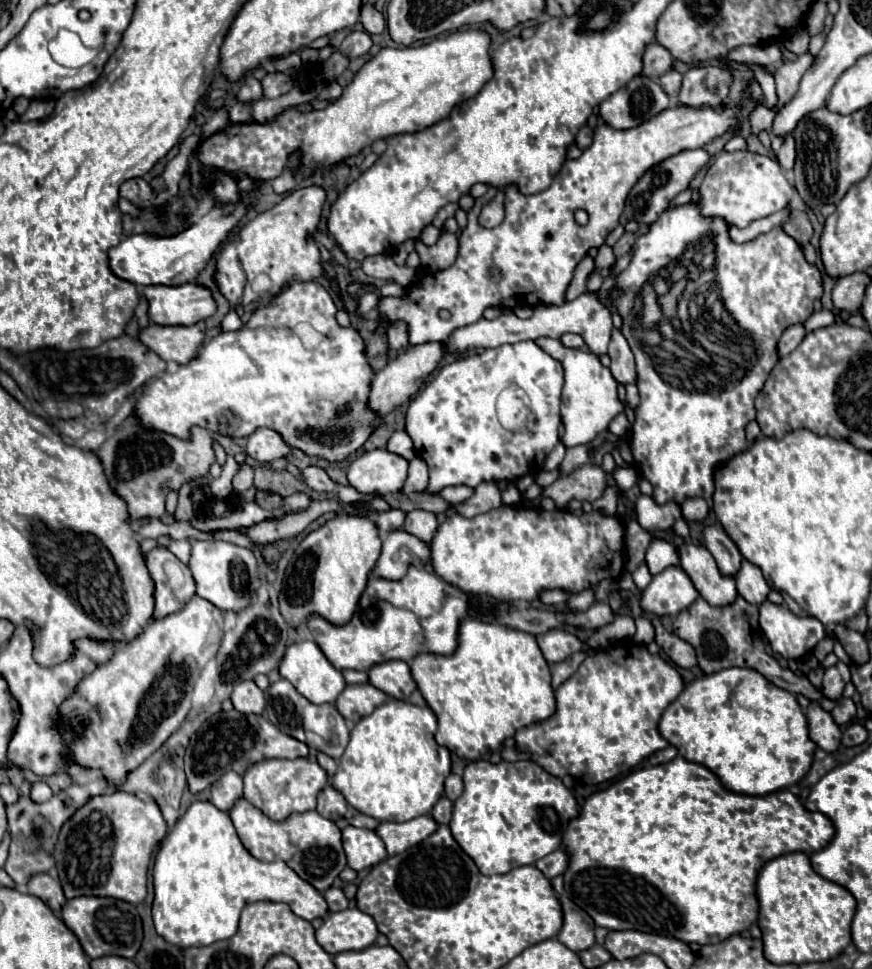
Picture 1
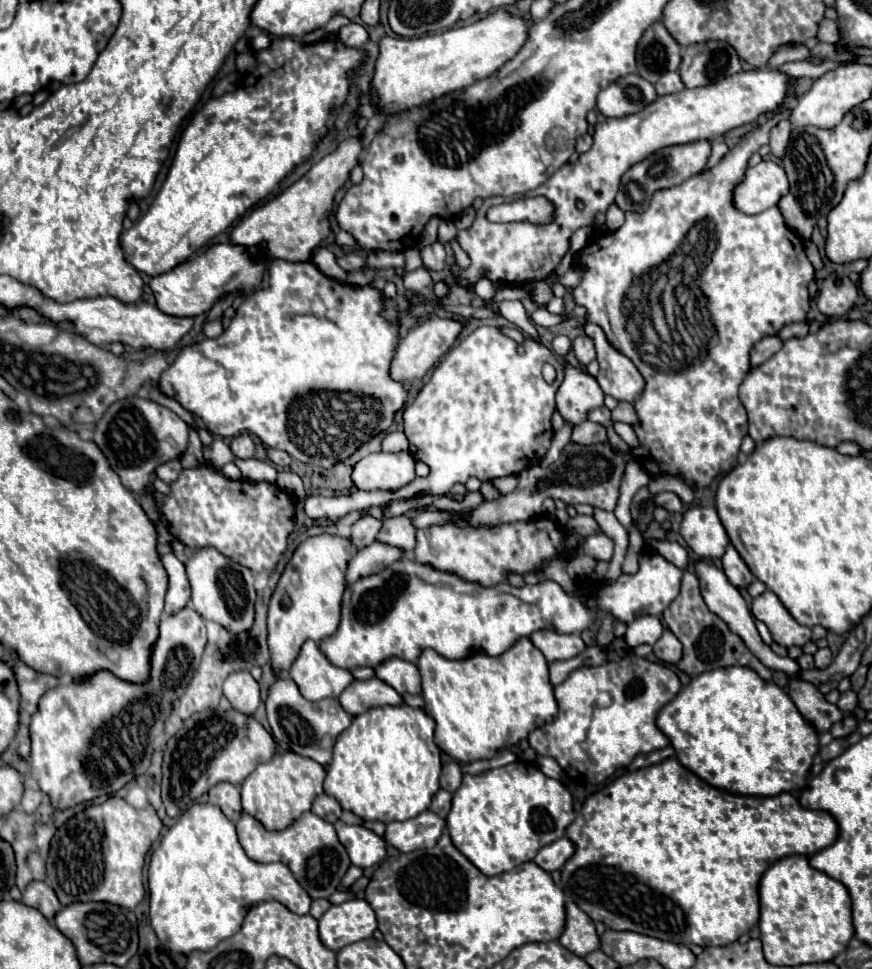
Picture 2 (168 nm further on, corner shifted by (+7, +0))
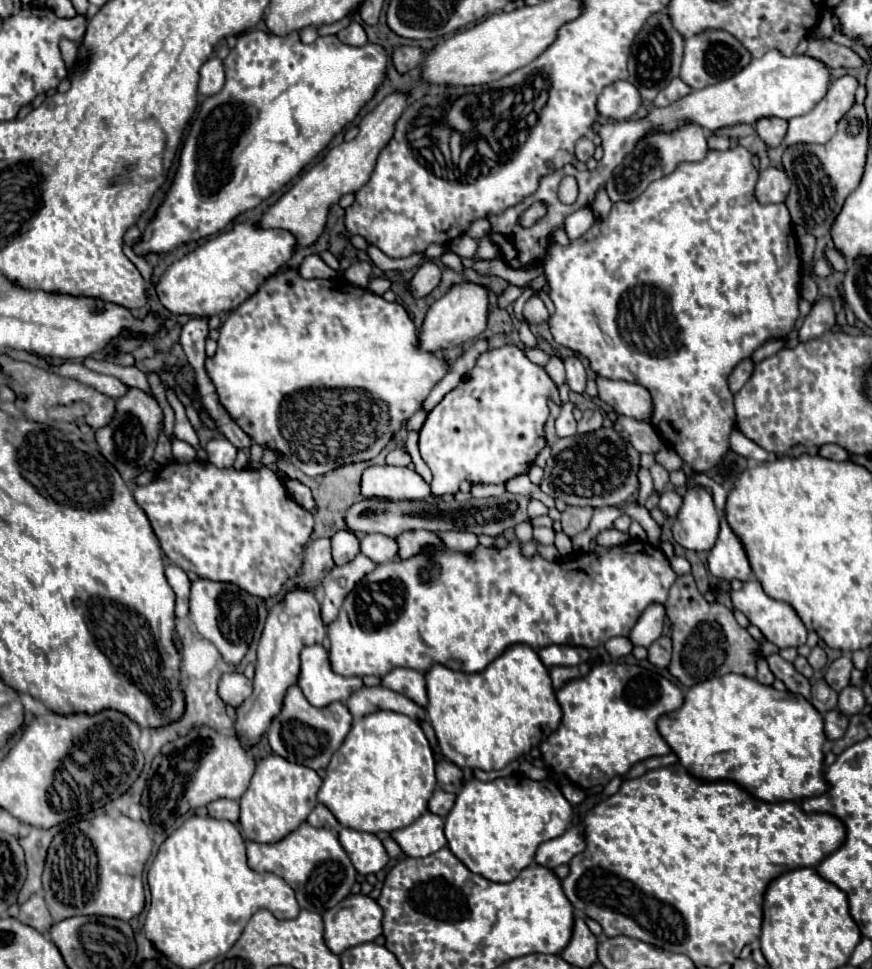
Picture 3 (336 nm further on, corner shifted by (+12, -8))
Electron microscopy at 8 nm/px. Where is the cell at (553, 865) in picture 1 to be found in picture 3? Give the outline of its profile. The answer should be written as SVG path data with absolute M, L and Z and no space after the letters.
M571 828L563 836L553 838L551 842L545 842L543 846L539 846L535 854L535 862L553 870L561 864L569 864L569 860L583 850L585 850L585 842L583 842L581 830Z

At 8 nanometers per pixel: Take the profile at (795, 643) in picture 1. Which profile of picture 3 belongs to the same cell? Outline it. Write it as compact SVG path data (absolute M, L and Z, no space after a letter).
M755 580L745 582L745 584L743 584L743 590L731 592L731 600L733 600L733 606L735 606L739 612L743 612L743 614L749 618L749 622L751 622L753 626L757 626L757 628L763 632L763 636L765 636L771 644L775 644L779 650L785 650L785 648L791 648L791 646L793 646L793 648L799 648L799 646L805 644L805 640L807 640L807 630L805 630L803 622L799 620L799 616L795 614L795 610L793 610L789 604L785 604L785 602L779 602L779 600L769 598L769 596L763 592L763 588L761 588L759 582L755 582Z

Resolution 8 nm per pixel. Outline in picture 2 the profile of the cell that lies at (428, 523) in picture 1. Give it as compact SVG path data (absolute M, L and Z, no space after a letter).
M406 514L396 518L384 518L382 528L376 534L376 540L388 546L396 546L404 552L412 552L416 544L416 528L412 526Z

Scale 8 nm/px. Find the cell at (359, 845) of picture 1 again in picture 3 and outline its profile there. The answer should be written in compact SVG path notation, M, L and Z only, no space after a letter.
M351 828L339 830L339 842L359 874L375 874L389 862L389 856L375 834Z

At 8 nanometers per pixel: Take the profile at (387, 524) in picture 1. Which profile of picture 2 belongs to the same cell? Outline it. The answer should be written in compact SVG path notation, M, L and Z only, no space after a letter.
M364 516L360 518L356 524L352 524L352 536L350 536L350 542L354 548L364 548L364 546L370 546L380 530L382 522L372 518L372 516Z

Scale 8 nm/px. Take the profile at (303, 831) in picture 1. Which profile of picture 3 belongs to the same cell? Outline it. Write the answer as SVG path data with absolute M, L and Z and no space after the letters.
M303 822L297 830L275 844L245 840L245 850L249 868L255 872L273 872L281 876L295 890L299 906L309 912L323 914L329 908L337 906L355 884L357 872L341 848L337 836L327 828L313 828L311 824Z

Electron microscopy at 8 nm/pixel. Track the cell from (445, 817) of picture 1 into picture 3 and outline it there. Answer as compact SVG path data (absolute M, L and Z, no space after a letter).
M437 788L429 800L429 810L441 818L445 818L449 814L449 810L453 808L453 802L455 802L455 794L449 794L449 792L443 792L441 788Z

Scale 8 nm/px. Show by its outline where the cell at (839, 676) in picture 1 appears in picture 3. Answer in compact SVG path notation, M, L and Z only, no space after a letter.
M815 646L815 648L811 650L811 654L809 654L807 660L809 660L809 664L811 664L813 670L821 670L821 668L827 664L827 656L825 656L823 648L819 648L819 646Z

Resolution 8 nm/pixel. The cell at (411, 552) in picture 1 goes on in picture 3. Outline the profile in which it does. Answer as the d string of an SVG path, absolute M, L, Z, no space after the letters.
M359 554L353 562L347 566L337 566L331 574L325 576L323 580L323 600L321 600L321 618L325 624L337 618L337 612L345 600L345 596L353 590L353 586L367 576L369 572L375 570L375 562L369 560L367 556Z

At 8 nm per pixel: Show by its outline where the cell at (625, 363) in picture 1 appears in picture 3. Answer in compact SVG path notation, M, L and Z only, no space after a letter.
M597 376L597 390L599 390L599 400L611 406L617 414L649 422L651 396L643 386L635 382L609 380L603 376Z

